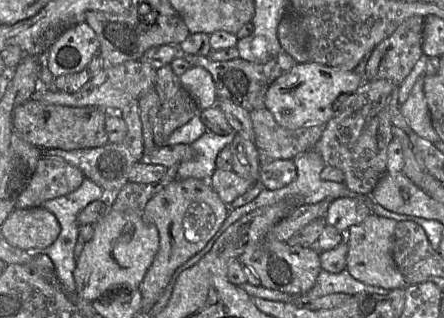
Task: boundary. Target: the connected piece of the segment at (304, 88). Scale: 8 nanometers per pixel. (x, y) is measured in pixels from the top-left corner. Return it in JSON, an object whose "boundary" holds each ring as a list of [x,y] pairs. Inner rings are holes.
{"boundary":[[[313,62],[299,63],[269,86],[265,95],[265,108],[272,113],[280,126],[287,129],[308,125],[324,126],[334,114],[334,102],[337,98],[342,94],[355,92],[364,81],[364,78],[354,71],[335,69]]]}

